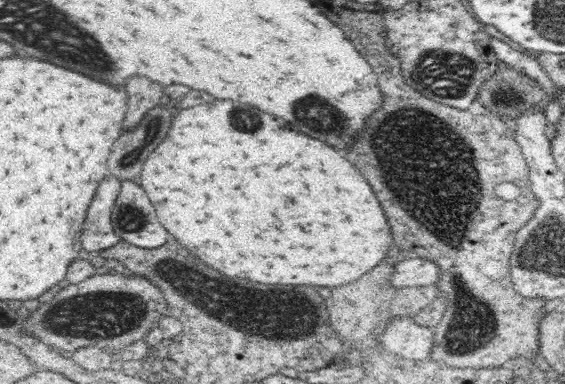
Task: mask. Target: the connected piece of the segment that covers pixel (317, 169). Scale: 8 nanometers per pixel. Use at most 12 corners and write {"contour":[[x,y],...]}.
{"contour":[[180,110],[140,184],[204,264],[342,286],[386,258],[328,144]]}

